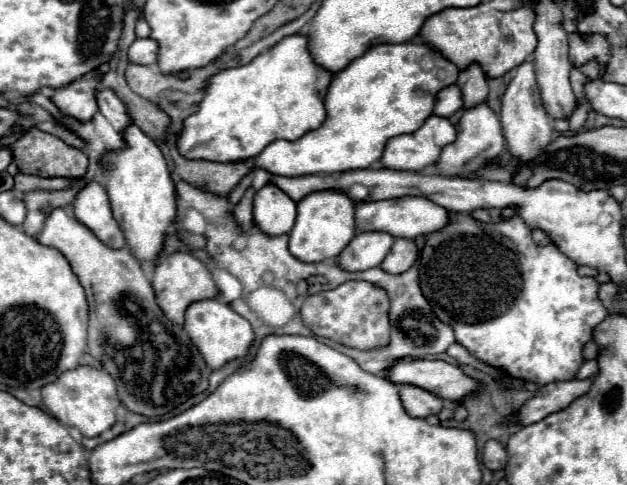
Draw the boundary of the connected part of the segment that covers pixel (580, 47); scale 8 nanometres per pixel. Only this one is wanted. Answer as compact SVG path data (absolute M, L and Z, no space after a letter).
M570 33L568 39L570 39L570 63L574 67L582 67L588 61L596 61L604 67L604 61L608 61L608 41L604 41L604 37L592 37L592 41L580 41L576 33Z

